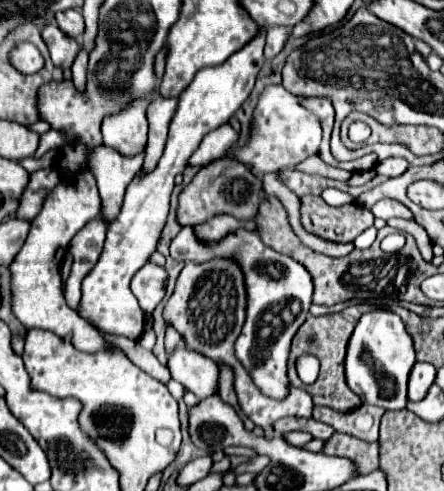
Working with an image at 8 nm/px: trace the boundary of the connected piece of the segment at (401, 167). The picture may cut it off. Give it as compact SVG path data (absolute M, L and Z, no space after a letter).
M391 157L378 163L375 170L378 175L394 178L402 175L409 164L404 158Z

